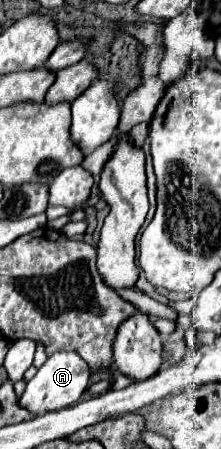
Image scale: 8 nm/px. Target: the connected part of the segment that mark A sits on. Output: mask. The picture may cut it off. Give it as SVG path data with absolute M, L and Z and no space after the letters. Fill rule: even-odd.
M59 351L51 355L45 365L37 371L37 375L27 383L23 395L19 397L19 407L27 409L33 415L43 415L47 411L59 411L63 407L73 405L75 401L81 399L89 383L89 369L87 363L77 355L77 353L65 353Z

